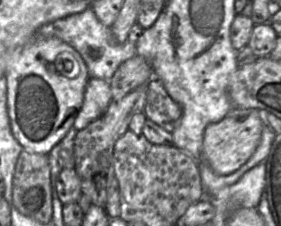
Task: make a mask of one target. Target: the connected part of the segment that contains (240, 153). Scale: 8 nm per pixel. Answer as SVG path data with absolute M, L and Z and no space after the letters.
M256 108L234 109L204 131L201 159L220 175L230 174L244 165L257 149L263 130L262 113Z

